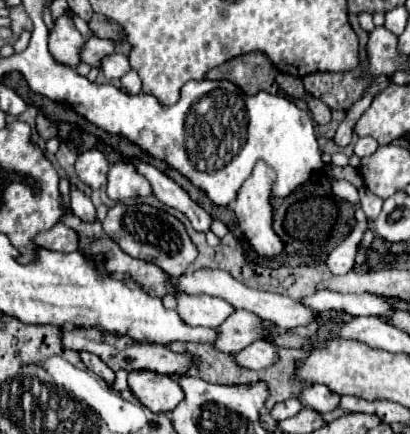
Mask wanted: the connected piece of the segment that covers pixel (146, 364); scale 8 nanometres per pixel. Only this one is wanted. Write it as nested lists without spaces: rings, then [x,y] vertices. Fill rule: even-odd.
[[[65,327],[65,347],[75,349],[75,351],[89,351],[99,355],[109,367],[113,367],[113,371],[125,369],[125,371],[157,371],[157,373],[165,373],[165,375],[175,375],[175,373],[185,373],[191,365],[191,357],[189,355],[181,355],[181,353],[173,353],[169,351],[165,345],[155,345],[155,343],[133,343],[131,339],[125,337],[117,337],[117,335],[109,335],[109,333],[101,333],[95,327]]]

